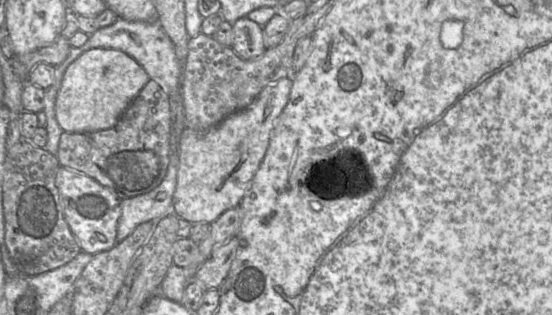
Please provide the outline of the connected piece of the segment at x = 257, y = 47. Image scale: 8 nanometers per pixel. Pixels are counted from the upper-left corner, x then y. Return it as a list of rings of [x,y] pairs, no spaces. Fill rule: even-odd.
[[[246,16],[233,23],[233,32],[234,39],[231,47],[240,58],[254,59],[266,51],[263,27]]]

